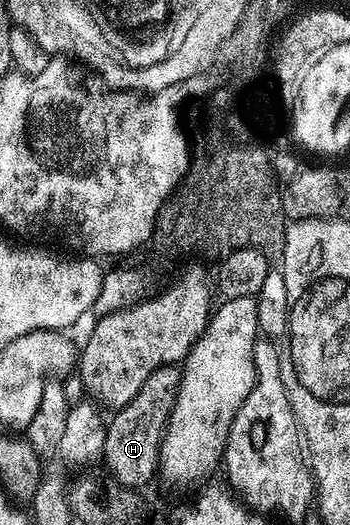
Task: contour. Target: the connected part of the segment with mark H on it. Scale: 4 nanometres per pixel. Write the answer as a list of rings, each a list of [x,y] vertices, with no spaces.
[[[173,364],[171,366],[160,366],[155,372],[149,376],[146,380],[146,384],[142,384],[142,388],[138,388],[138,396],[134,396],[134,400],[130,400],[130,404],[126,404],[123,410],[117,410],[111,415],[110,421],[108,422],[108,435],[106,436],[106,448],[104,449],[104,457],[102,459],[103,465],[108,465],[108,470],[112,473],[111,481],[119,487],[133,487],[133,488],[144,488],[152,477],[155,476],[156,470],[158,474],[158,467],[160,466],[160,445],[164,439],[164,433],[168,427],[168,421],[172,416],[172,409],[176,404],[176,397],[180,392],[180,380],[182,377],[182,370],[179,365]]]

